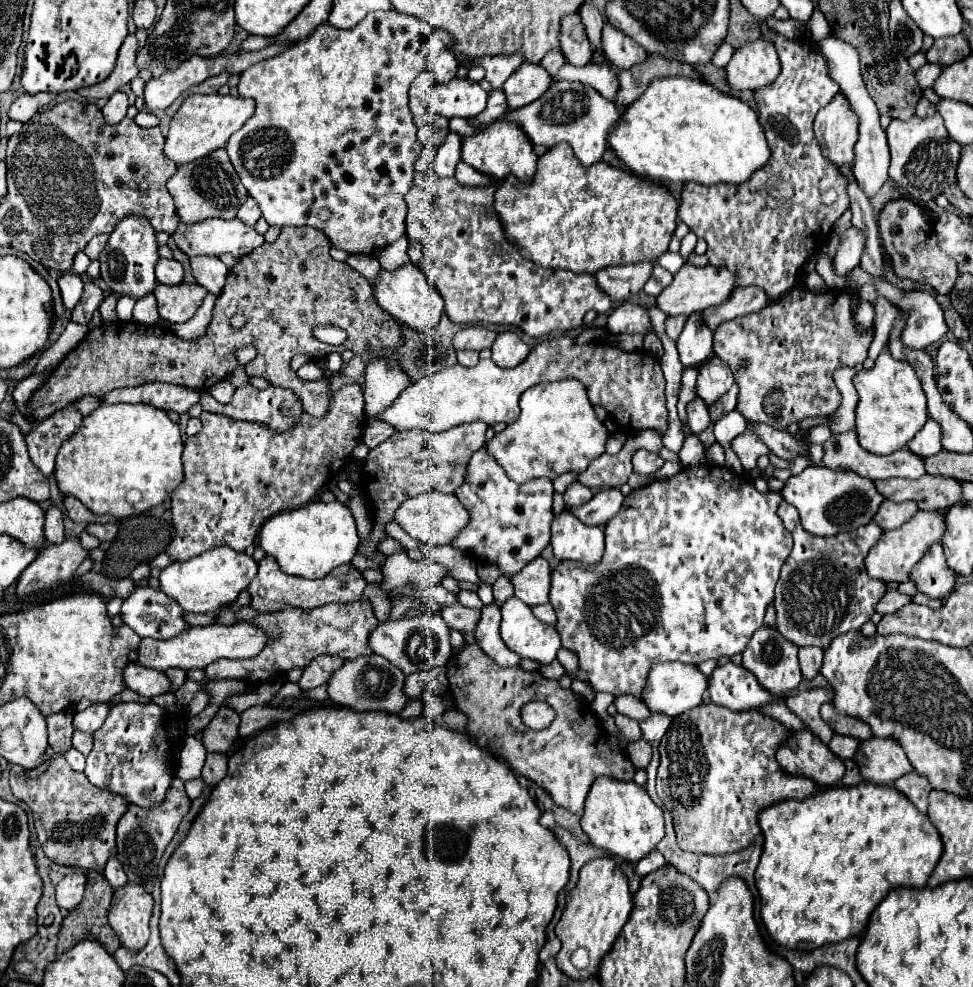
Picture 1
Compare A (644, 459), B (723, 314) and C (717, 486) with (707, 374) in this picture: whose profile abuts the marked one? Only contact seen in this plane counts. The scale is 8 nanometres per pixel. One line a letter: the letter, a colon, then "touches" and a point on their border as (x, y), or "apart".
A: apart
B: apart
C: apart

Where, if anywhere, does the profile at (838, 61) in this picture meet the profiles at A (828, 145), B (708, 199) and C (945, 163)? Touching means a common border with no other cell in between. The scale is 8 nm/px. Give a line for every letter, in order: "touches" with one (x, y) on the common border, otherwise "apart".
A: touches (855, 126)
B: touches (827, 68)
C: touches (889, 154)

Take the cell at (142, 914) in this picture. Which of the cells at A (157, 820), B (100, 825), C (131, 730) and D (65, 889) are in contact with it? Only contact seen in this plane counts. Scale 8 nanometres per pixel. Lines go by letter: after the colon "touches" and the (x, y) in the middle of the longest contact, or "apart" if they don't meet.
A: touches (139, 884)
B: apart
C: apart
D: apart

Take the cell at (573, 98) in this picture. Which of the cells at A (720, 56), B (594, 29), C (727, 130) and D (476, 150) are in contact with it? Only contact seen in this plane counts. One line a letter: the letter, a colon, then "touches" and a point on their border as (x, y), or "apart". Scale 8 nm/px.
A: apart
B: apart
C: touches (614, 129)
D: touches (521, 127)

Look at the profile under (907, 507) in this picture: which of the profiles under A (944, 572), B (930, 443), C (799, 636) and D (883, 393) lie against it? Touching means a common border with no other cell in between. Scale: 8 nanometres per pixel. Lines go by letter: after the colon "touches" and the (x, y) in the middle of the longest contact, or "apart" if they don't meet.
A: apart
B: apart
C: touches (878, 525)
D: apart

